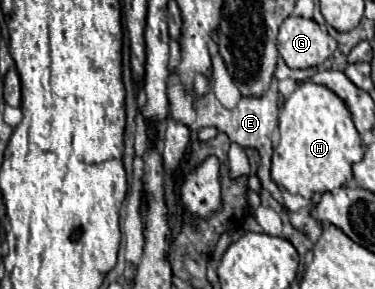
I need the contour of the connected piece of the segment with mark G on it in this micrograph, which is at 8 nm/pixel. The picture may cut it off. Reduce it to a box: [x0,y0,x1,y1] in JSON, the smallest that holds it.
[278,16,336,68]

